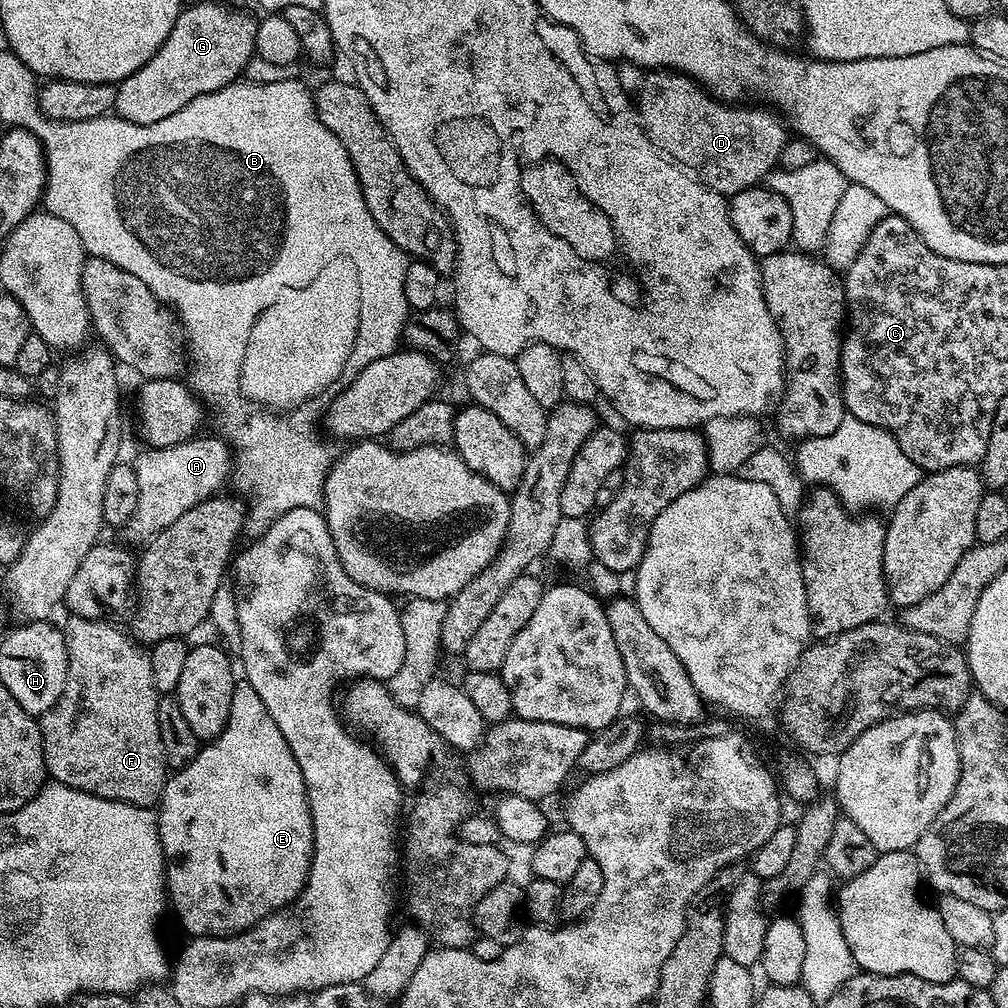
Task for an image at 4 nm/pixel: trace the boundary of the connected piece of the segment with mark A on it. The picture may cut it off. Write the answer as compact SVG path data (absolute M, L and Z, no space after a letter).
M197 434L191 440L165 448L145 447L144 453L134 460L138 486L137 508L122 528L122 532L128 535L129 545L147 545L152 537L166 530L170 522L182 518L186 510L198 506L198 502L209 500L223 489L220 487L226 484L234 467L234 453L228 447L227 440L219 435L204 435Z

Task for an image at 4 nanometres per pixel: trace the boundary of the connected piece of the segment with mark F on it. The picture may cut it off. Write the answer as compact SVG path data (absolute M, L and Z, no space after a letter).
M74 615L67 619L62 624L68 651L66 686L54 706L47 708L38 720L44 743L44 771L55 783L89 792L98 798L126 802L139 808L159 805L170 769L162 750L162 734L158 734L161 693L154 686L148 652L133 642L125 629L124 633L115 628L115 623Z

